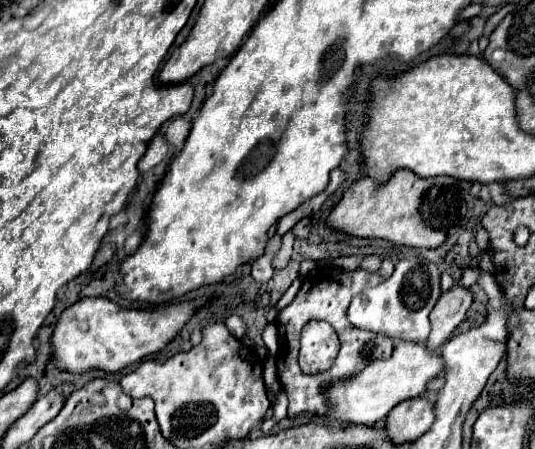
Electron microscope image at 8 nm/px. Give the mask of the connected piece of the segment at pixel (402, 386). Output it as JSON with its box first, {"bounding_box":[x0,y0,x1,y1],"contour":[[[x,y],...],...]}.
{"bounding_box":[325,342,445,424],"contour":[[[399,342],[391,354],[391,358],[373,362],[373,366],[367,366],[361,376],[355,376],[345,382],[335,382],[325,386],[325,394],[331,402],[329,416],[335,416],[345,422],[353,424],[375,424],[383,422],[393,406],[397,406],[403,400],[423,396],[427,390],[427,384],[437,378],[445,370],[445,360],[439,352],[429,350],[421,342]]]}

